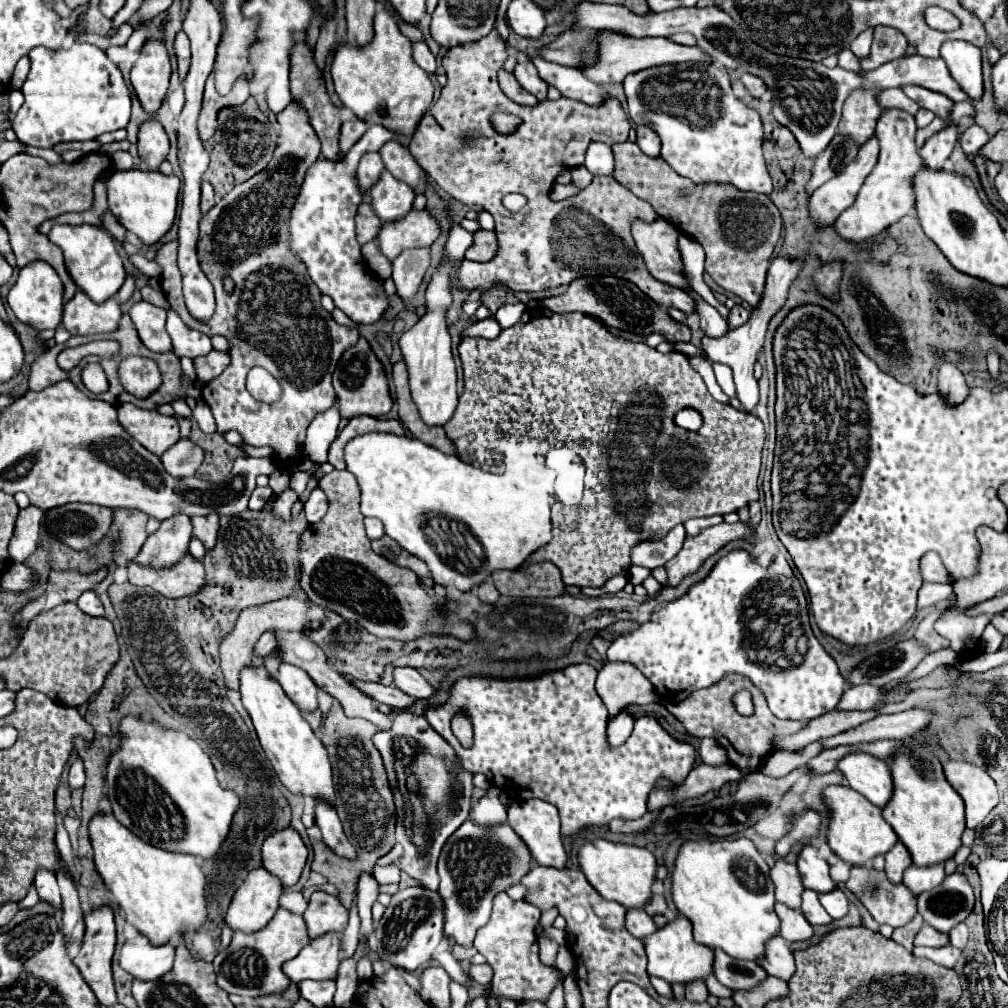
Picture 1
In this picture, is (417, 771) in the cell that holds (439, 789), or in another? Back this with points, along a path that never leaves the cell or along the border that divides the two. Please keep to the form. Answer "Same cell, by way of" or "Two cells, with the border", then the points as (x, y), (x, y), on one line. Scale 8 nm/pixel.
Same cell, by way of (428, 781)

